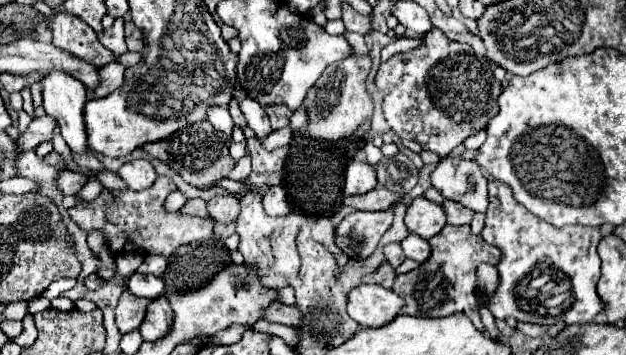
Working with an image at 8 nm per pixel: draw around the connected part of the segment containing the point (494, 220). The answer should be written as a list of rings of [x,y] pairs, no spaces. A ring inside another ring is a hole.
[[[490,182],[488,184],[488,210],[486,210],[486,224],[482,230],[482,238],[502,250],[502,258],[498,262],[498,274],[500,284],[496,292],[490,296],[488,308],[494,314],[494,318],[516,318],[520,322],[532,322],[532,324],[556,324],[558,320],[566,324],[588,324],[594,322],[596,314],[602,312],[600,296],[596,296],[596,282],[600,278],[600,258],[596,252],[596,246],[602,238],[600,228],[588,228],[588,226],[562,226],[556,228],[552,224],[546,224],[546,220],[534,216],[528,212],[520,202],[512,198],[512,190],[506,184]],[[530,274],[548,278],[542,288],[530,286]]]

